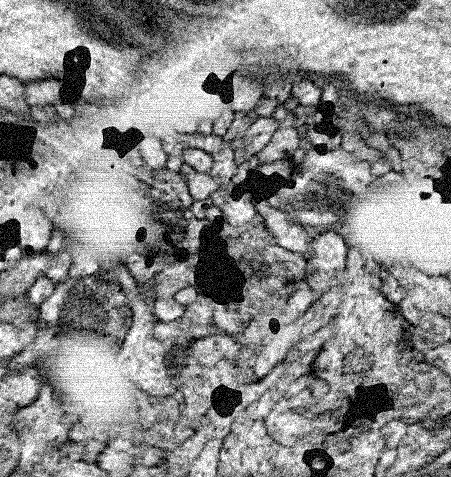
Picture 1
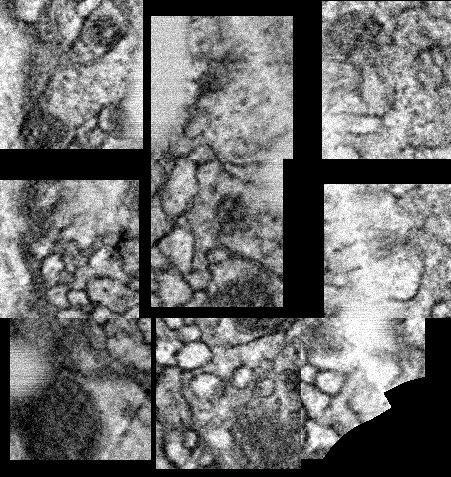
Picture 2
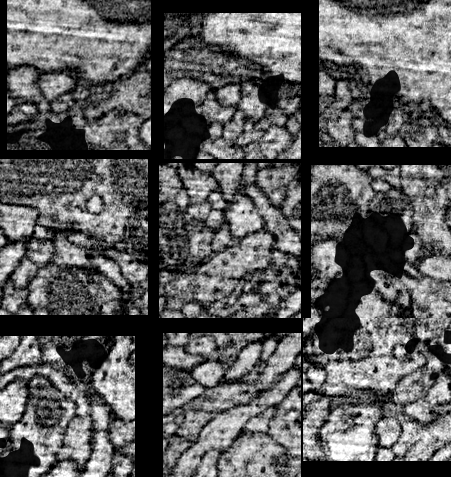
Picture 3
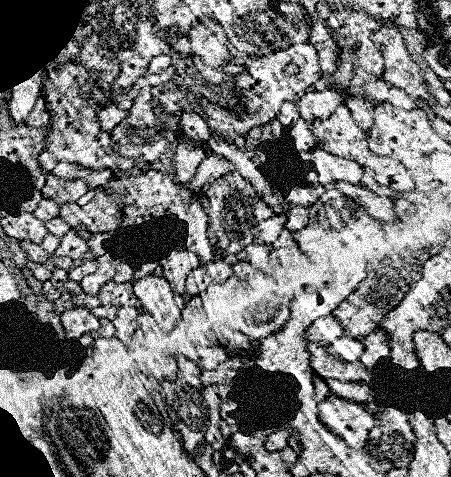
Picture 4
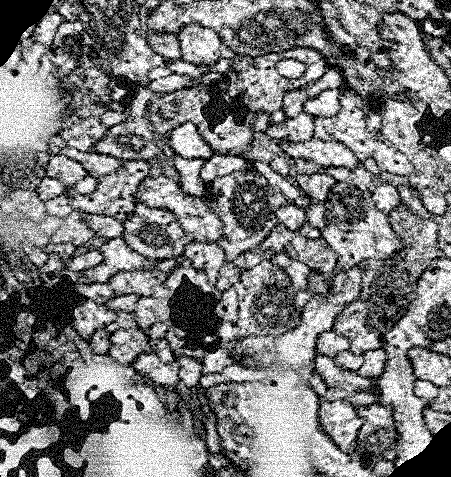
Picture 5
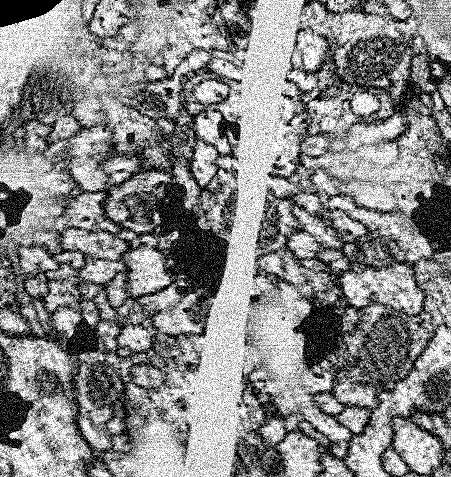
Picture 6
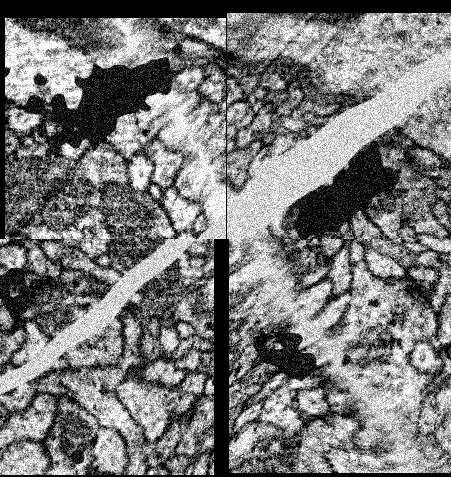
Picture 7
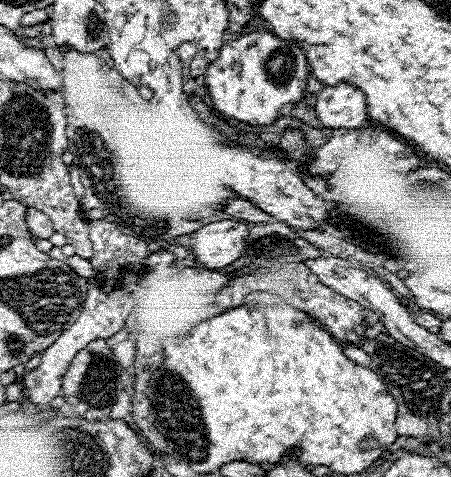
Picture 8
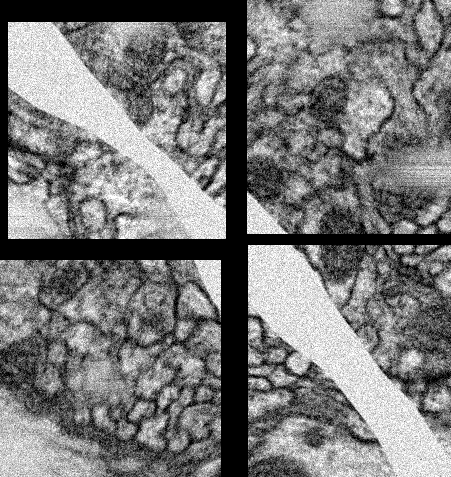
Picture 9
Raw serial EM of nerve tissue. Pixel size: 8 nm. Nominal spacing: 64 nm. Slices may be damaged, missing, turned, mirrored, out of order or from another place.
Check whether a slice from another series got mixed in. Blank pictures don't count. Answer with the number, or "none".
8

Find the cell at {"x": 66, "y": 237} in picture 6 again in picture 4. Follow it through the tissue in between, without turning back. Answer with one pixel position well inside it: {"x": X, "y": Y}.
{"x": 114, "y": 292}

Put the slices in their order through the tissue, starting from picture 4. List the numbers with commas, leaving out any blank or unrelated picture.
4, 5, 6, 9, 2, 1, 3, 7

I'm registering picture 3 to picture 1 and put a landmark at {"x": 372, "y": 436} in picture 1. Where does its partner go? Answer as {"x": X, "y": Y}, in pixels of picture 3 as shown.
{"x": 368, "y": 429}

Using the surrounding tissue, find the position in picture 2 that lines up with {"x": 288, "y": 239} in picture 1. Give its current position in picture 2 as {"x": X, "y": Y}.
{"x": 188, "y": 187}

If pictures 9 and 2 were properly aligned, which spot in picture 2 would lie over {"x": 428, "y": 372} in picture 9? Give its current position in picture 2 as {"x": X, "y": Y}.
{"x": 220, "y": 460}

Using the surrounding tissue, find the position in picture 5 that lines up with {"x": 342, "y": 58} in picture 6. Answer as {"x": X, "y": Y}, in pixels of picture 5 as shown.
{"x": 243, "y": 34}

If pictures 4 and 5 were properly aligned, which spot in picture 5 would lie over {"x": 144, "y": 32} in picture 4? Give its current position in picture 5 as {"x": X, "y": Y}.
{"x": 136, "y": 46}

